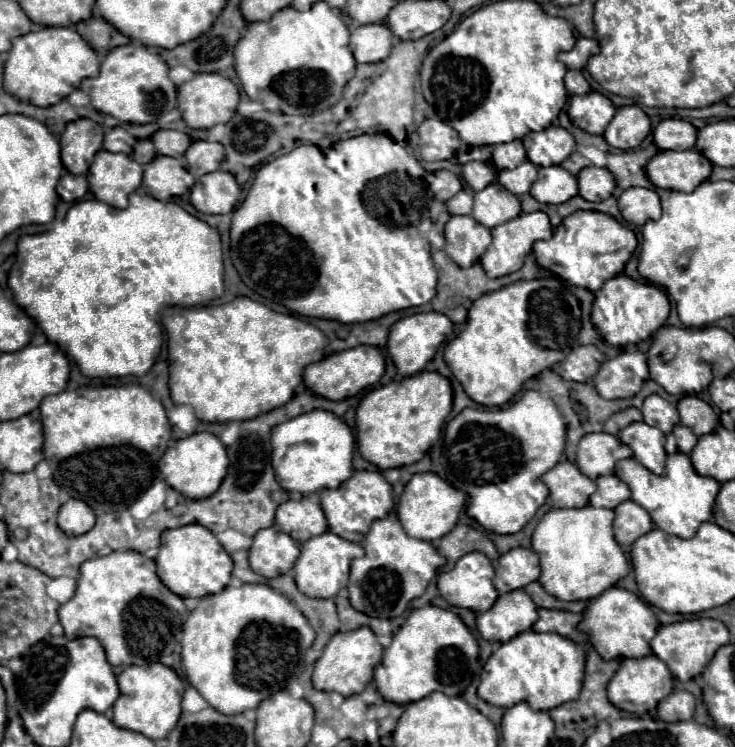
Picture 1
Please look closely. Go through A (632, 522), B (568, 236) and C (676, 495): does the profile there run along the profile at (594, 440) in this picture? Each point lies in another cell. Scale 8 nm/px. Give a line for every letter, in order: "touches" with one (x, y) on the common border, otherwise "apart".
A: apart
B: apart
C: touches (618, 462)

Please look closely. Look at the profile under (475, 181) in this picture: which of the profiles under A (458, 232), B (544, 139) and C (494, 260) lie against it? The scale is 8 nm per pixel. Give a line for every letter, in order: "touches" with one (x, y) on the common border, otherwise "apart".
A: apart
B: apart
C: apart

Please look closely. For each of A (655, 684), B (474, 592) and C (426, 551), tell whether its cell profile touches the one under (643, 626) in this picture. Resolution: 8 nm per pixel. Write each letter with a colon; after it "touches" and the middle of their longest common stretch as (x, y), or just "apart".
A: touches (635, 656)
B: apart
C: apart

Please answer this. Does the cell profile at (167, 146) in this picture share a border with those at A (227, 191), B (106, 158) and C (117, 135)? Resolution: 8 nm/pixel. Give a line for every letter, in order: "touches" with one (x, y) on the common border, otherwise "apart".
A: apart
B: apart
C: apart

